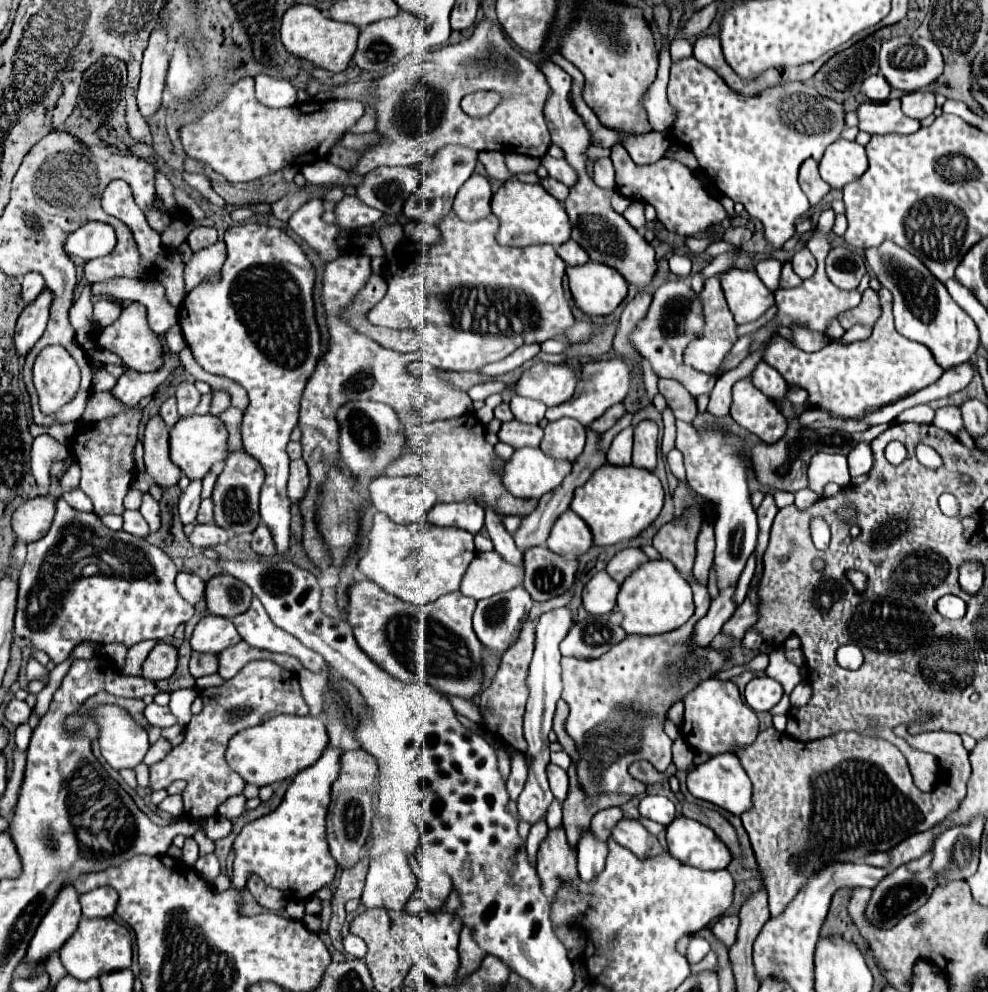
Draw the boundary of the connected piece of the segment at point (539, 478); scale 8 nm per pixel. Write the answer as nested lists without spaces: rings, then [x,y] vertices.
[[[523,447],[503,467],[501,481],[521,499],[539,499],[571,473],[571,461],[551,459],[537,447]]]

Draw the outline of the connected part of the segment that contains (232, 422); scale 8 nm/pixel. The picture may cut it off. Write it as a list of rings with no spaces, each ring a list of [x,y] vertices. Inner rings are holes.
[[[229,407],[229,409],[225,409],[223,413],[219,413],[217,417],[223,421],[223,425],[225,425],[227,431],[229,431],[229,439],[227,439],[227,443],[229,443],[229,453],[239,451],[239,449],[243,447],[243,443],[241,443],[243,411],[241,411],[241,409],[235,409],[235,407]]]

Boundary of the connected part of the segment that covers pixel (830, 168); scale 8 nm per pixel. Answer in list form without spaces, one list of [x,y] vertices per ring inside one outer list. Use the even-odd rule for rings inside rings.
[[[847,139],[831,143],[819,163],[819,171],[823,181],[827,181],[833,189],[843,189],[867,171],[865,147]]]

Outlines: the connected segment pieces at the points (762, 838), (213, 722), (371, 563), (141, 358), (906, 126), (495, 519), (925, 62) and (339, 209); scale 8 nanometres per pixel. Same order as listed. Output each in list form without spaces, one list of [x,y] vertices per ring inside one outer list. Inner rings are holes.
[[[772,726],[760,731],[751,747],[737,753],[753,783],[753,809],[743,813],[741,821],[749,835],[755,861],[767,889],[771,917],[783,913],[787,903],[819,869],[831,863],[857,863],[863,861],[867,853],[875,851],[889,853],[903,839],[931,829],[959,807],[959,801],[965,797],[967,779],[971,775],[969,753],[963,747],[961,737],[952,732],[931,731],[910,735],[908,743],[913,749],[937,757],[937,781],[929,793],[921,793],[915,787],[905,755],[895,745],[859,733],[837,733],[831,737],[799,743]]]
[[[249,661],[231,681],[219,687],[203,689],[203,711],[191,717],[185,729],[185,741],[179,749],[169,751],[159,763],[149,767],[149,789],[167,789],[173,781],[187,781],[183,795],[185,813],[193,819],[209,819],[217,815],[217,807],[233,795],[239,795],[245,781],[227,767],[225,749],[229,739],[249,727],[269,721],[277,715],[307,715],[309,707],[303,701],[297,675],[279,667],[273,661]]]
[[[375,513],[367,539],[359,569],[389,595],[415,605],[427,605],[445,593],[459,591],[461,577],[475,559],[471,533],[457,527],[435,527],[427,523],[399,525],[383,513]]]
[[[129,303],[123,307],[119,319],[101,329],[97,335],[97,343],[103,349],[113,351],[115,355],[119,355],[123,359],[123,363],[127,365],[127,369],[135,369],[135,371],[157,371],[163,367],[163,349],[159,339],[155,337],[155,333],[151,333],[149,325],[147,325],[147,315],[145,315],[145,307],[139,303]]]
[[[889,99],[883,103],[867,101],[857,109],[859,129],[869,135],[875,133],[915,133],[921,129],[919,119],[911,119],[901,111],[899,99]]]
[[[483,507],[485,509],[485,527],[489,531],[489,537],[495,545],[495,551],[511,565],[523,567],[523,551],[517,549],[513,537],[503,529],[501,517],[495,515],[495,511],[491,507]]]
[[[891,37],[881,45],[879,53],[879,73],[887,79],[887,83],[901,91],[919,91],[933,83],[943,73],[943,57],[939,47],[931,39],[923,37]]]
[[[343,197],[335,207],[335,215],[337,223],[343,227],[363,227],[379,221],[383,213],[379,213],[379,209],[363,205],[363,201],[359,201],[357,197]]]

